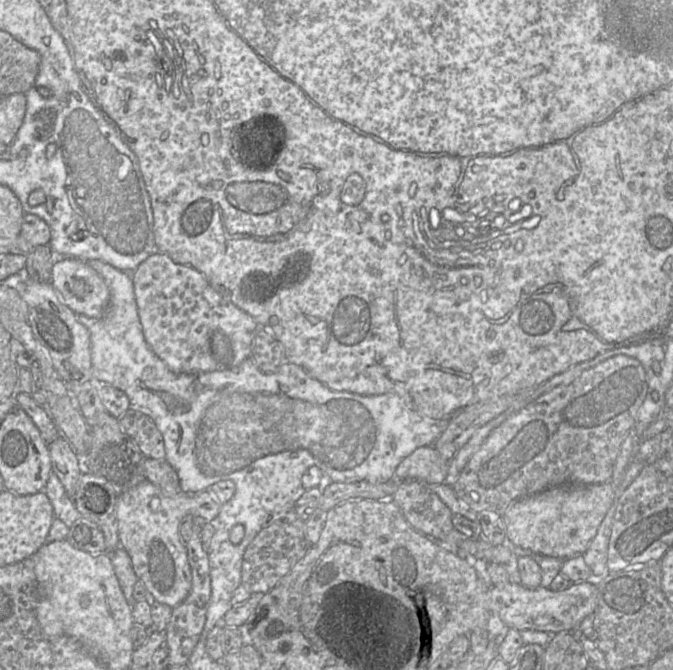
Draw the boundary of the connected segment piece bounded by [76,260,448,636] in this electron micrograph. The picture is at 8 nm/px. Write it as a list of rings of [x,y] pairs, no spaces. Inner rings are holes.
[[[89,260],[86,261],[88,265],[96,270],[98,274],[103,278],[104,282],[108,286],[110,293],[110,300],[108,307],[101,318],[94,319],[87,316],[76,314],[76,319],[81,323],[89,332],[90,343],[91,343],[91,365],[92,365],[92,378],[96,383],[103,383],[115,387],[123,391],[128,400],[129,405],[132,410],[137,410],[148,417],[150,417],[155,423],[157,429],[162,435],[164,448],[165,448],[165,460],[171,465],[175,470],[180,484],[180,490],[182,494],[199,494],[200,492],[195,492],[195,483],[197,481],[208,481],[204,484],[203,487],[199,489],[209,490],[211,485],[222,480],[233,481],[235,485],[235,492],[233,497],[222,504],[220,511],[216,518],[213,521],[210,521],[211,525],[214,528],[214,534],[211,539],[209,546],[208,560],[209,560],[209,571],[210,571],[210,581],[211,581],[211,597],[209,601],[208,610],[206,613],[206,621],[203,627],[202,633],[203,636],[207,636],[208,633],[218,624],[222,624],[222,619],[227,613],[227,611],[232,607],[231,598],[234,591],[241,585],[241,569],[243,555],[245,553],[248,545],[253,541],[256,535],[265,527],[272,524],[275,520],[286,514],[290,510],[294,510],[296,501],[302,496],[305,492],[305,488],[301,483],[301,478],[304,472],[311,466],[317,466],[321,469],[324,474],[324,479],[326,481],[334,482],[352,482],[359,480],[367,480],[372,483],[382,483],[389,481],[391,479],[396,479],[395,470],[399,463],[408,455],[410,455],[417,448],[422,446],[432,446],[435,440],[439,437],[441,432],[444,429],[445,423],[448,421],[430,421],[428,419],[422,418],[415,411],[410,409],[402,399],[393,393],[382,393],[382,394],[373,394],[373,395],[362,395],[349,391],[337,391],[332,390],[319,380],[313,378],[309,375],[305,369],[302,367],[290,363],[288,361],[283,361],[283,363],[273,372],[264,373],[261,372],[257,367],[252,358],[245,359],[237,367],[229,370],[223,371],[213,371],[200,374],[176,374],[168,369],[165,363],[150,349],[148,344],[145,341],[142,326],[139,319],[138,309],[135,301],[133,281],[130,273],[125,273],[120,271],[113,266],[102,262],[100,260]],[[209,464],[231,464],[231,465],[241,465],[239,470],[227,476],[218,476],[218,474],[212,474],[214,472],[208,472],[207,468]],[[192,473],[200,473],[204,478],[192,478]],[[242,525],[244,528],[243,539],[238,544],[233,544],[229,540],[230,530],[236,526]]]

